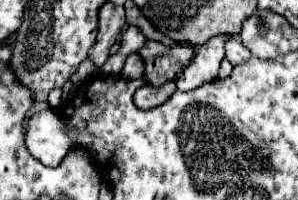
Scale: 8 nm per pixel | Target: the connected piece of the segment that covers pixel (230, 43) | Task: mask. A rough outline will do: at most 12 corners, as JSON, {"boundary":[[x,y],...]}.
{"boundary":[[229,38],[225,58],[233,66],[247,62],[251,52],[239,38]]}

